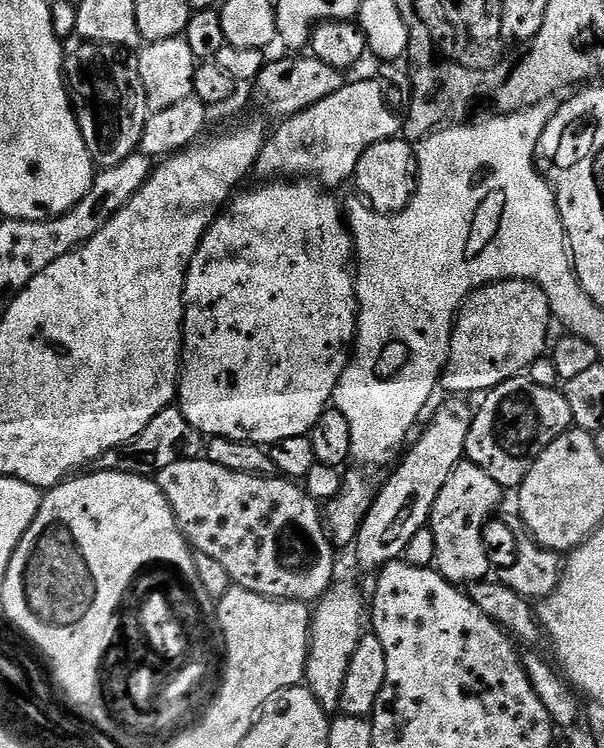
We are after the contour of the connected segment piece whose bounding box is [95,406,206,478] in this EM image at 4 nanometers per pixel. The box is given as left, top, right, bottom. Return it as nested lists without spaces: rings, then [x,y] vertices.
[[[169,406],[163,408],[158,414],[154,414],[150,426],[146,426],[146,430],[142,430],[142,434],[138,434],[138,438],[98,457],[95,467],[106,472],[125,472],[152,478],[157,472],[166,470],[166,466],[174,466],[174,462],[179,460],[201,459],[205,448],[206,440],[201,436],[200,431],[194,426],[190,426],[190,422],[186,422],[179,407]]]

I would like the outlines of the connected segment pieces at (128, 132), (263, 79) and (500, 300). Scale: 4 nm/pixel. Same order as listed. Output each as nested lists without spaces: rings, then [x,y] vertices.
[[[84,42],[67,53],[64,62],[64,83],[68,86],[68,96],[72,100],[72,108],[76,112],[76,121],[82,130],[82,138],[86,142],[86,150],[90,150],[90,158],[97,169],[118,166],[122,158],[137,151],[142,138],[142,130],[150,115],[144,87],[140,85],[140,75],[136,69],[136,56],[131,51],[114,48],[111,44],[94,44]]]
[[[292,54],[289,60],[272,60],[265,63],[261,72],[256,75],[256,104],[268,116],[287,118],[322,102],[330,94],[338,94],[346,83],[345,73],[311,54]]]
[[[502,280],[477,288],[456,313],[442,388],[448,394],[484,394],[521,375],[538,356],[545,355],[548,324],[552,323],[552,311],[537,284],[528,280]]]

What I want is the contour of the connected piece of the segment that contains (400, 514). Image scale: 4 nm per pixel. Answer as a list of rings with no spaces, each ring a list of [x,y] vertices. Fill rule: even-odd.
[[[448,398],[448,401],[433,414],[428,429],[417,438],[416,445],[405,454],[404,461],[393,470],[392,477],[384,484],[384,489],[381,492],[379,489],[375,493],[354,545],[356,560],[362,567],[379,570],[384,565],[401,559],[406,550],[406,542],[410,542],[410,538],[414,538],[414,534],[418,534],[418,530],[429,523],[432,507],[438,498],[438,490],[442,490],[442,486],[446,486],[446,478],[450,478],[454,466],[465,459],[464,447],[472,425],[474,408],[464,400],[467,399]]]

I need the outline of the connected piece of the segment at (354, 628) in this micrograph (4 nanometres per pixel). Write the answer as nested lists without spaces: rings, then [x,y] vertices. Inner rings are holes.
[[[337,583],[320,597],[312,612],[312,630],[308,637],[308,657],[303,683],[318,698],[324,711],[332,714],[339,709],[346,670],[366,628],[366,600],[356,588]],[[317,607],[317,608],[316,608]],[[364,628],[364,629],[363,629]]]

